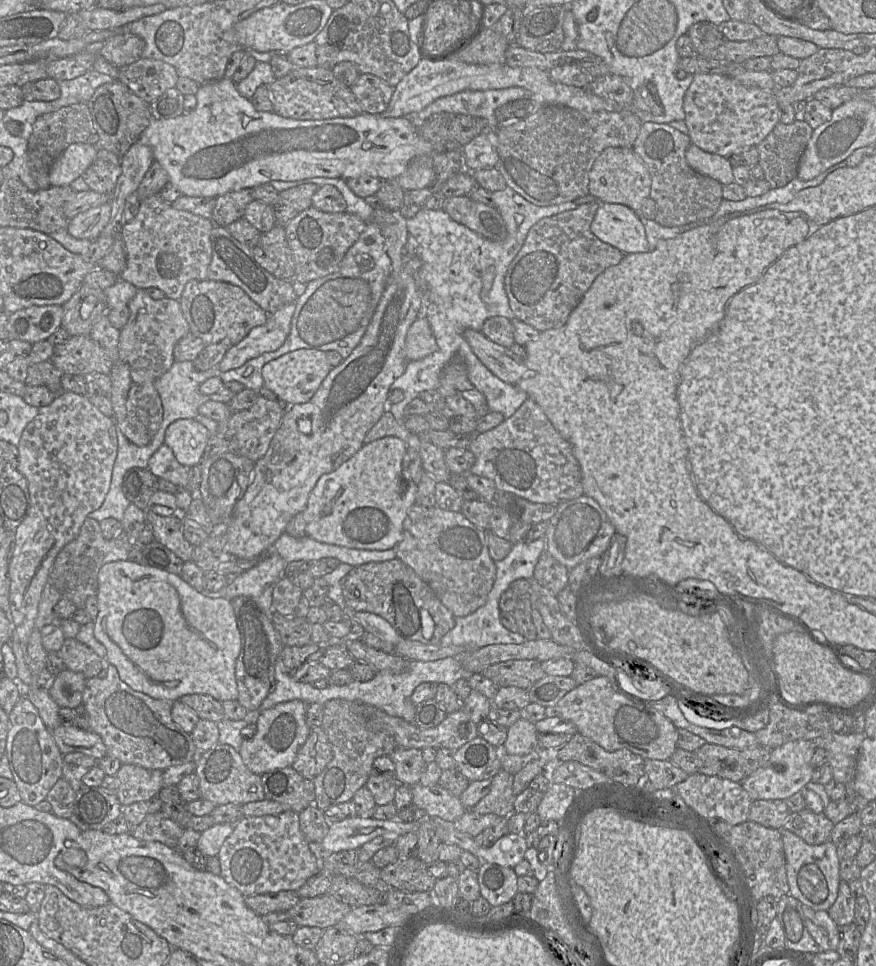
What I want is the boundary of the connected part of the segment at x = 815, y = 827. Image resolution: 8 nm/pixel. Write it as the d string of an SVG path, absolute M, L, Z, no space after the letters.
M804 808L792 812L783 829L793 832L810 845L819 845L830 840L834 825L824 813L814 813Z

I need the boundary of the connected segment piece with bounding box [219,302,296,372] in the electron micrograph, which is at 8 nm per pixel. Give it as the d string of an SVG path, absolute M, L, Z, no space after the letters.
M291 302L269 315L264 325L253 328L239 343L225 354L219 368L221 372L237 369L250 359L279 349L291 330L296 304Z

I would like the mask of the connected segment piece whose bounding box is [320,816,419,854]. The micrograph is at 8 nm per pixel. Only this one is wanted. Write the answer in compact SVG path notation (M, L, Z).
M358 816L349 817L341 821L330 822L320 847L323 854L358 850L378 836L397 839L409 832L417 834L417 823L419 822L402 822L398 819L377 820Z

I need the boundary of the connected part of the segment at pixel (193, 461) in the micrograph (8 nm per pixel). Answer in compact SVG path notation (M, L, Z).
M179 419L166 430L164 443L172 449L180 464L191 468L201 463L210 437L208 429L196 419Z

